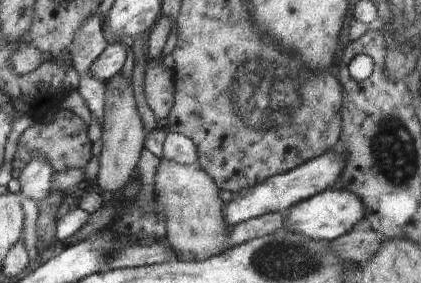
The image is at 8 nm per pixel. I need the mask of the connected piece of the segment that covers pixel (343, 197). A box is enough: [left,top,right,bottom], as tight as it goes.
[285,189,366,241]

